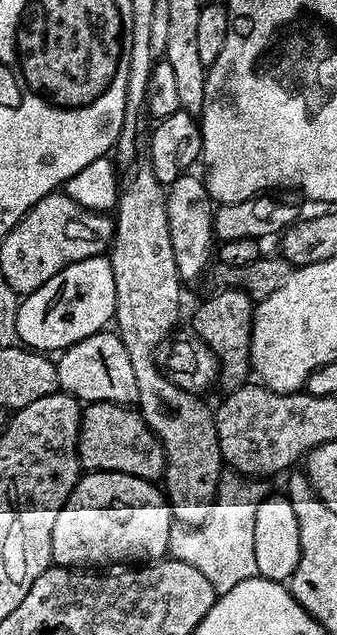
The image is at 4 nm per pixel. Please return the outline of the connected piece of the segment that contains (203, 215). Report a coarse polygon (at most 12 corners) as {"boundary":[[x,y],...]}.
{"boundary":[[203,177],[166,190],[174,260],[185,283],[214,258],[214,199]]}

